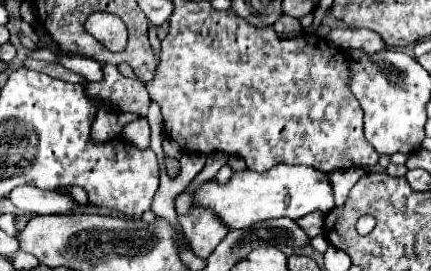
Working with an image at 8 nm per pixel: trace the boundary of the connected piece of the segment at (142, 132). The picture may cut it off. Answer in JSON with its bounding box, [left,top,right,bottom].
[123,118,149,148]

